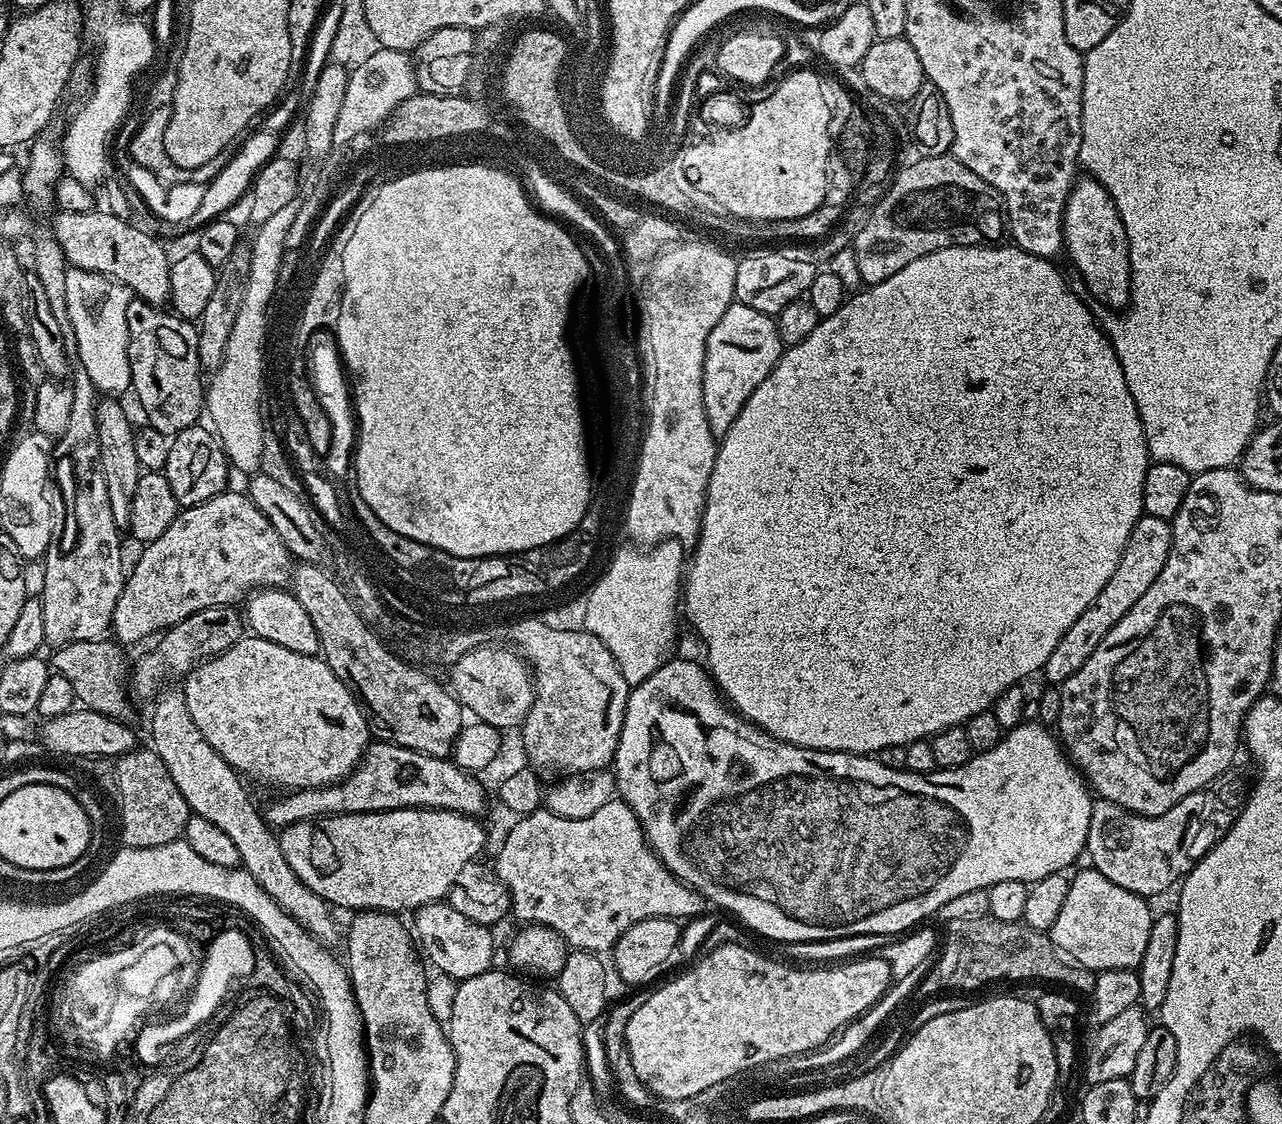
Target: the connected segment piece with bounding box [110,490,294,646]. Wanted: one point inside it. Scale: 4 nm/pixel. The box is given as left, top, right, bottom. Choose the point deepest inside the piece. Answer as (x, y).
(214, 553)

